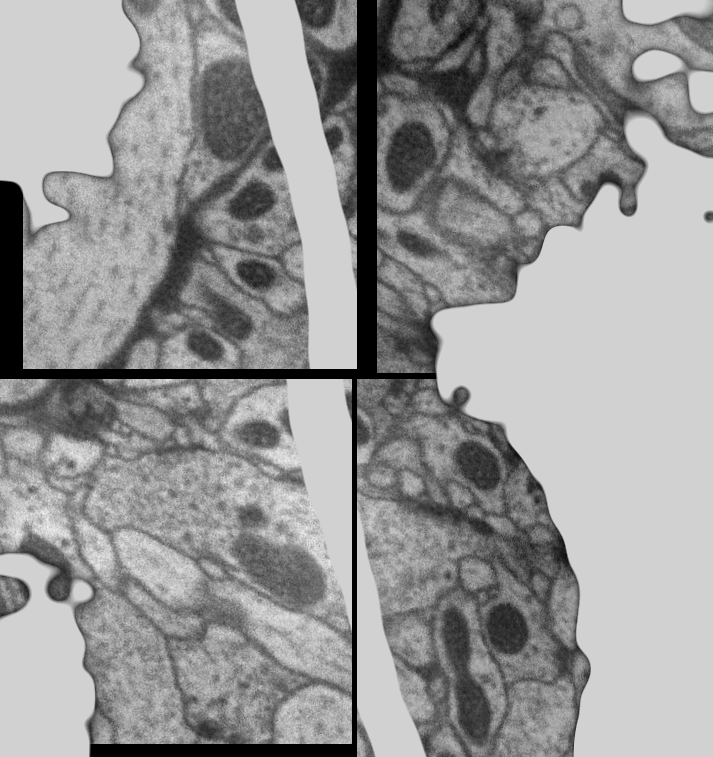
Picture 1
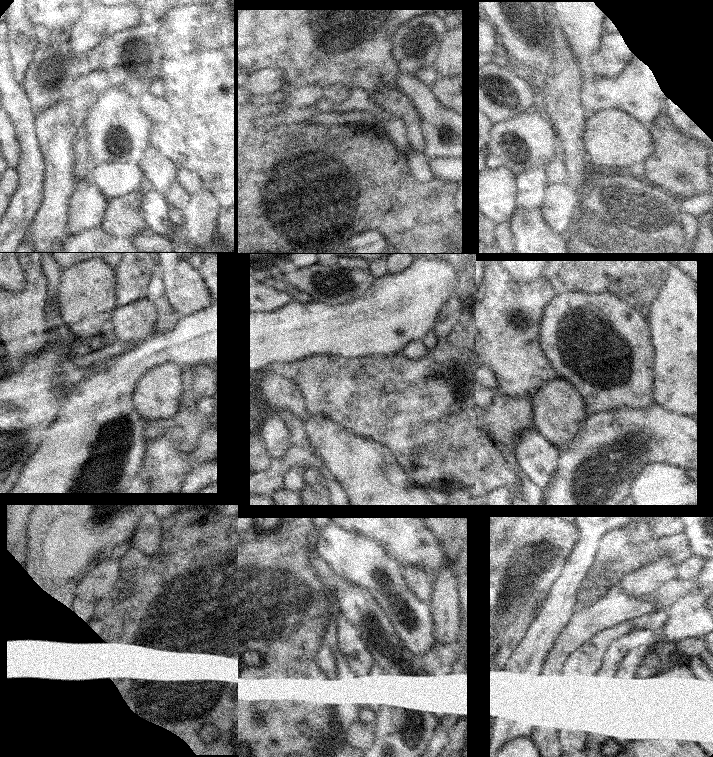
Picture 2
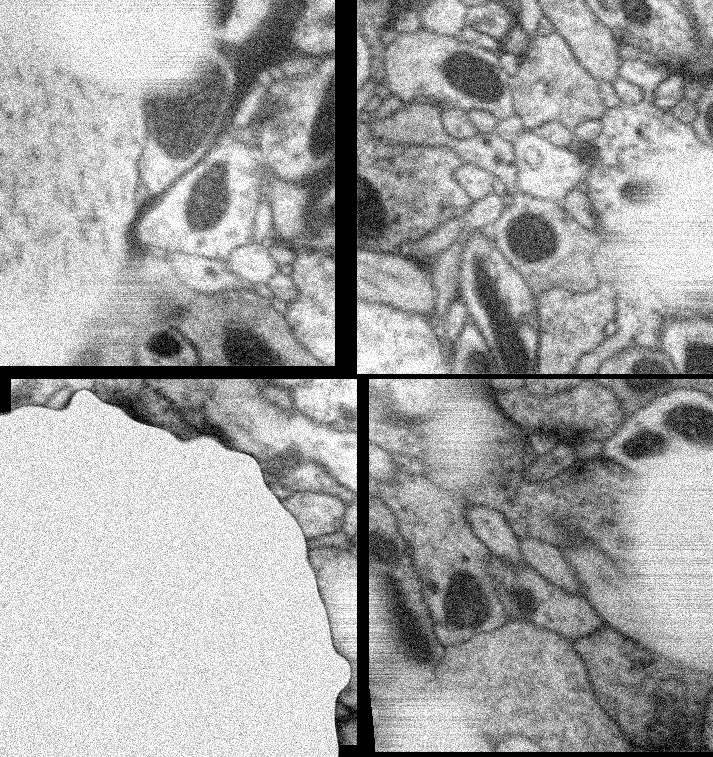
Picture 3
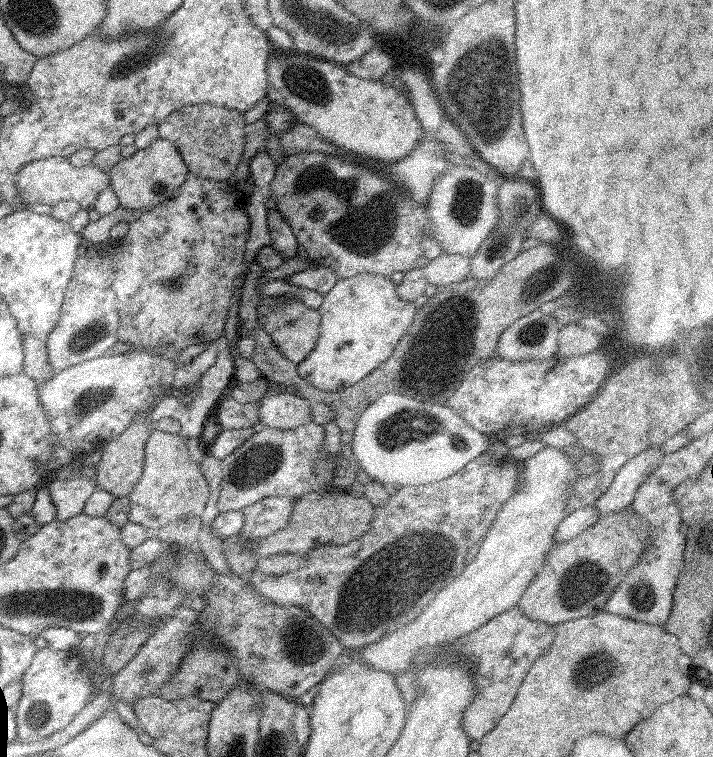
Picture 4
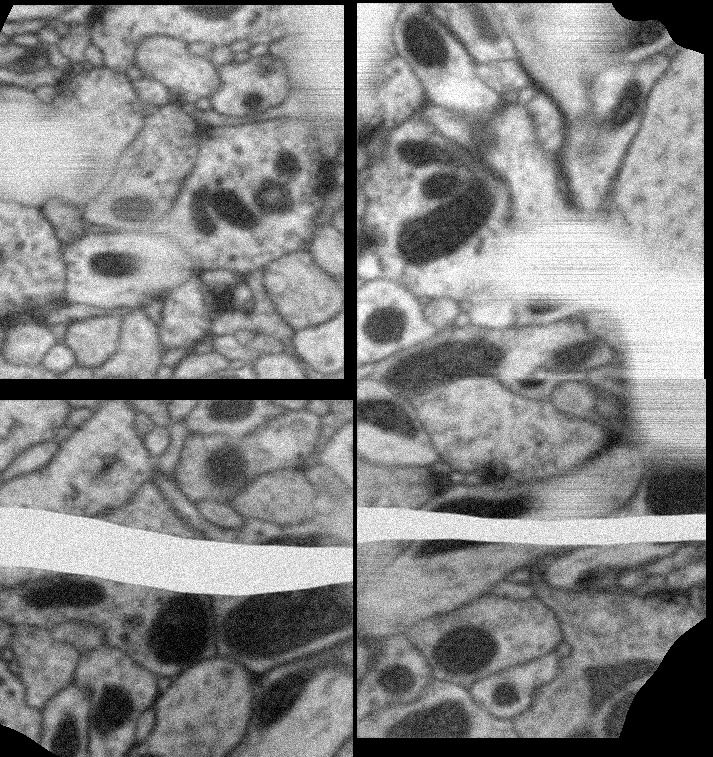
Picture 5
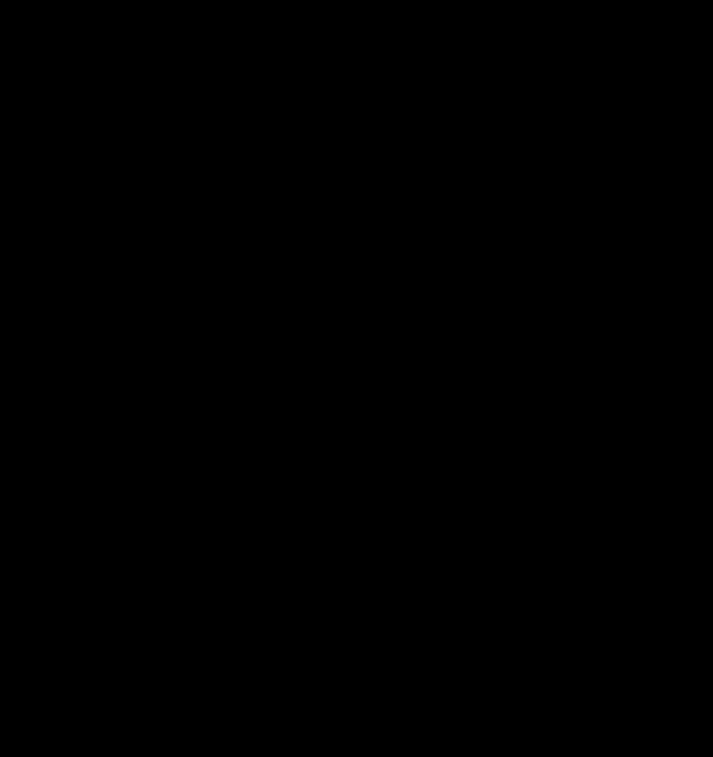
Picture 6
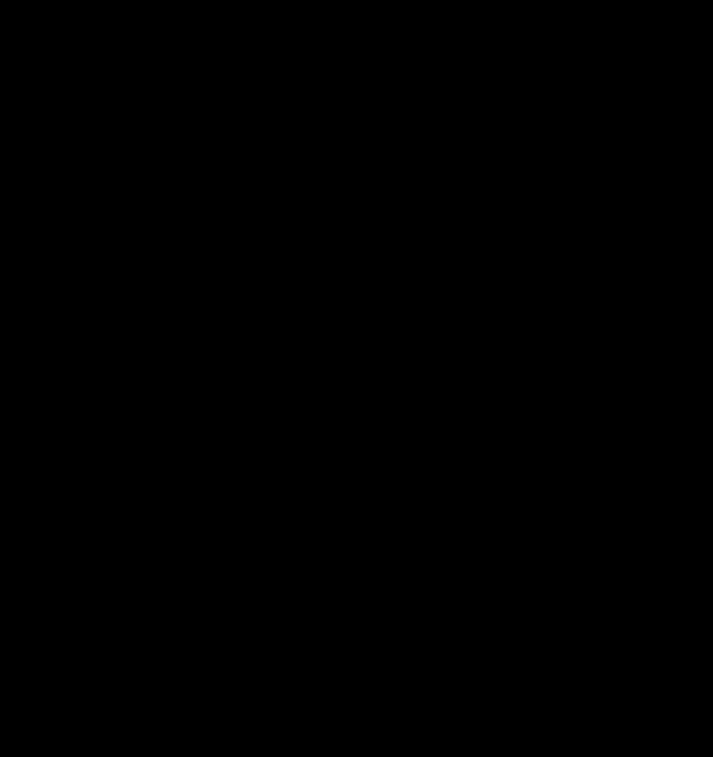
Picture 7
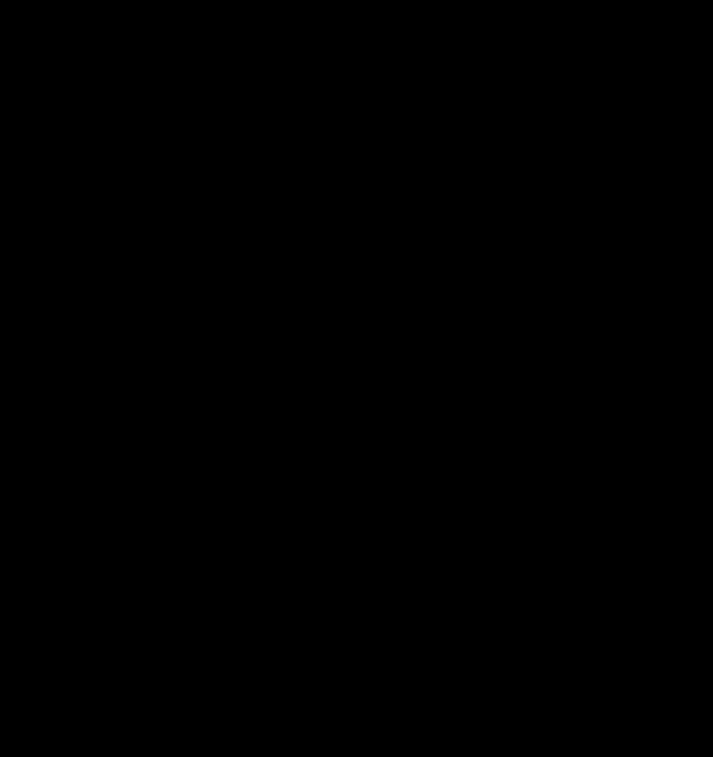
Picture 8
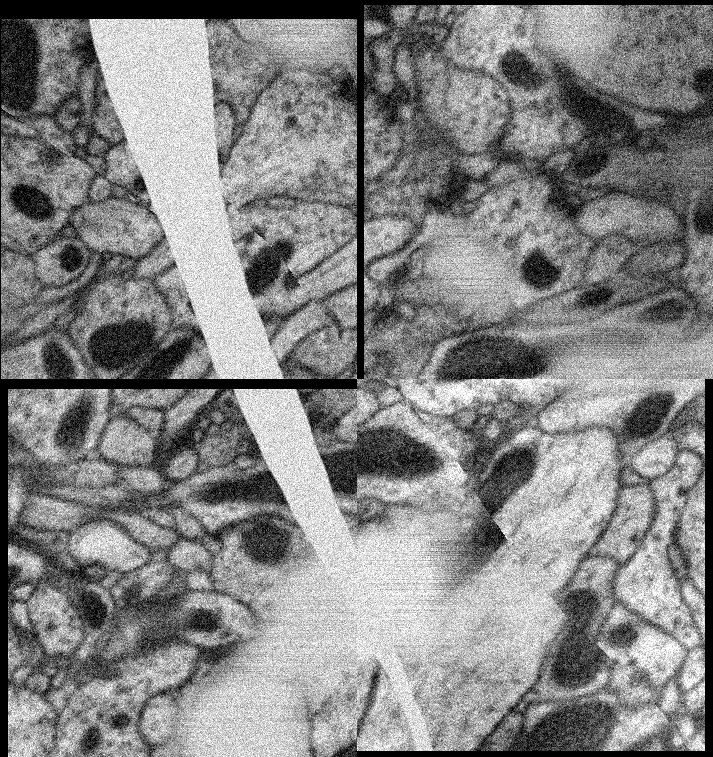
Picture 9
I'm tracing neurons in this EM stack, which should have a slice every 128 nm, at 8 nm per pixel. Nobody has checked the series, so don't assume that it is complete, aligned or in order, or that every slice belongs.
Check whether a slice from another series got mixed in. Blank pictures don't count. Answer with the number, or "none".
2

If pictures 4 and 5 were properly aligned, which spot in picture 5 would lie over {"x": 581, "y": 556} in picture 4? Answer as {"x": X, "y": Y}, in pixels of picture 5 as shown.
{"x": 473, "y": 622}

